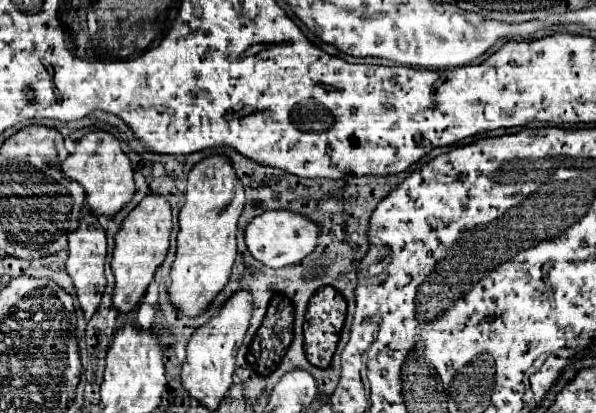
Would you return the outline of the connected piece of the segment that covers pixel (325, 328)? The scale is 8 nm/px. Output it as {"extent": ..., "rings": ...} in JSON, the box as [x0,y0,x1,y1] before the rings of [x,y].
{"extent":[304,285,346,369],"rings":[[[326,285],[312,295],[304,321],[304,351],[312,365],[322,369],[330,365],[344,319],[346,299],[340,291]]]}

